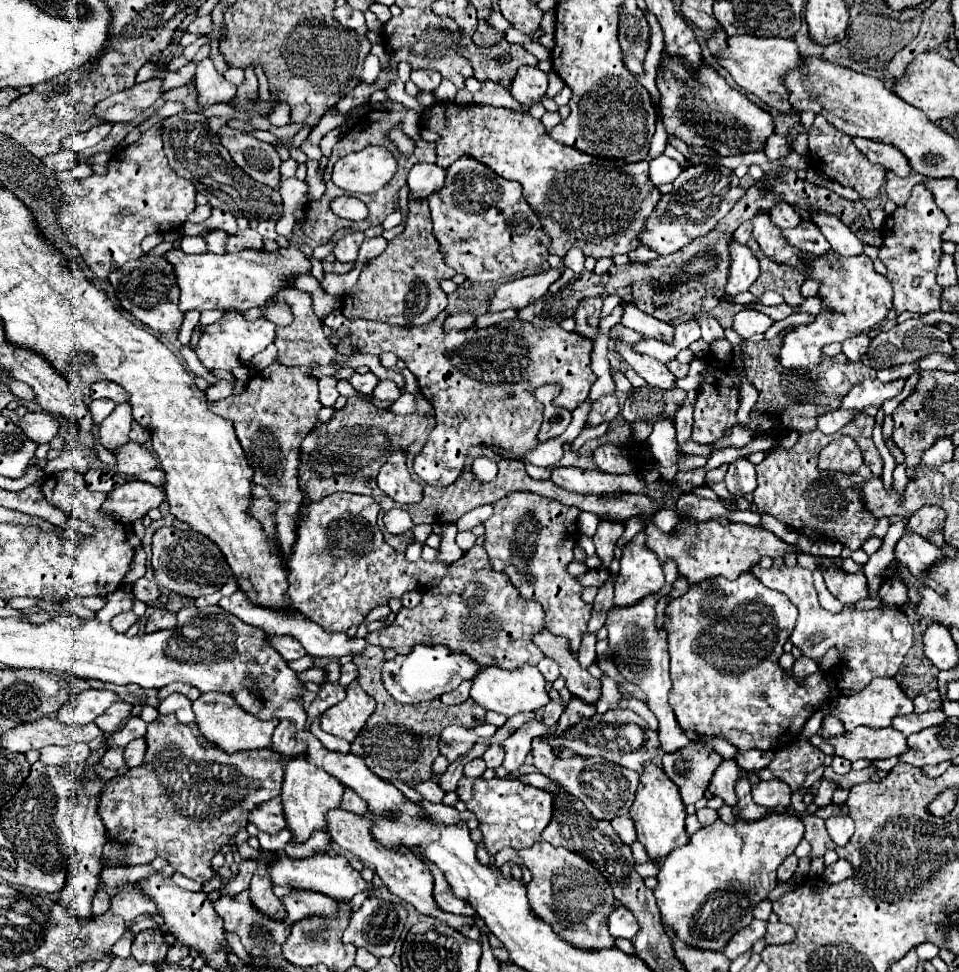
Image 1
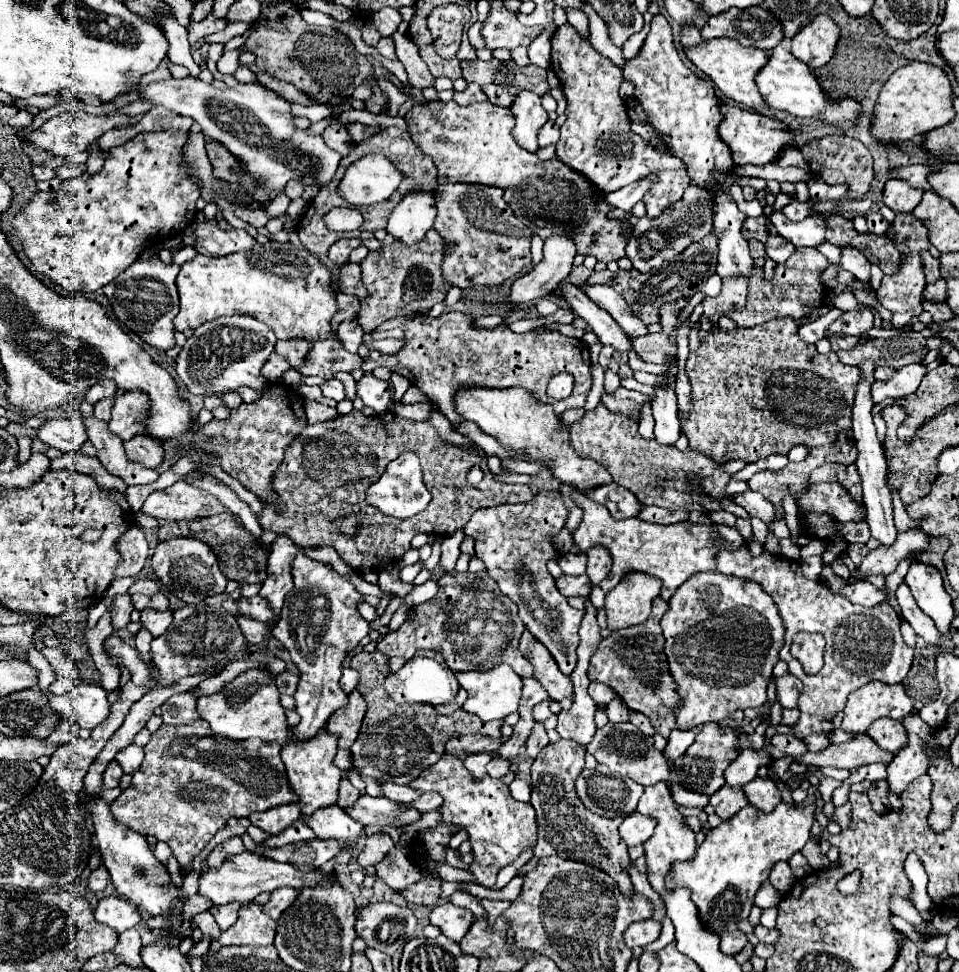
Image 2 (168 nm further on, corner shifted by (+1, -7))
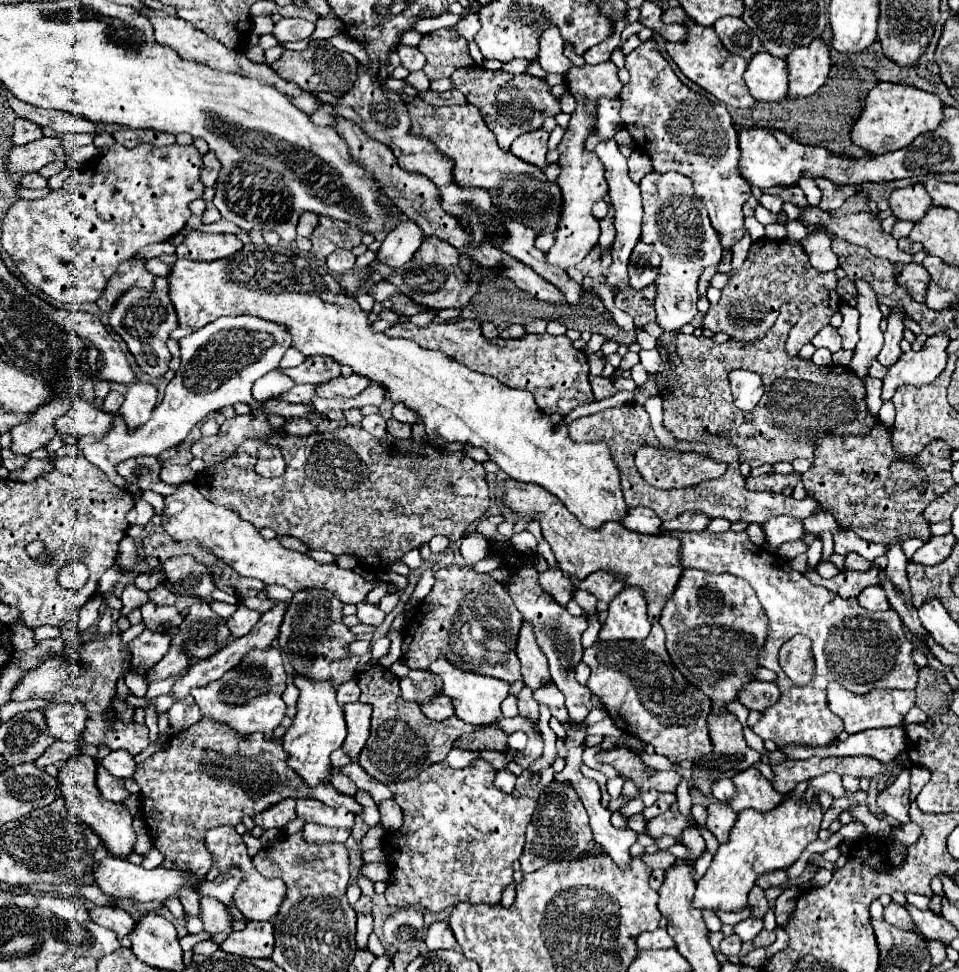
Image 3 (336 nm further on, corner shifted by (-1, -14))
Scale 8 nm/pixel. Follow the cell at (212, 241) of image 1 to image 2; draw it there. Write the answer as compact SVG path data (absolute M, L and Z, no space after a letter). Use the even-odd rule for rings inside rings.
M189 245L189 247L183 247L183 249L179 249L179 251L173 253L173 263L183 265L185 261L189 261L189 259L193 259L193 257L197 257L197 255L199 255L197 249L195 249L193 245Z

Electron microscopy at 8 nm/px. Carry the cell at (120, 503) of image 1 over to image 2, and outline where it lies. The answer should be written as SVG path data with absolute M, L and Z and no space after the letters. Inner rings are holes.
M177 481L175 485L163 491L153 491L145 499L141 511L155 519L179 521L179 519L199 519L219 515L229 509L223 507L217 501L217 497L205 493L203 489L197 489L187 481Z

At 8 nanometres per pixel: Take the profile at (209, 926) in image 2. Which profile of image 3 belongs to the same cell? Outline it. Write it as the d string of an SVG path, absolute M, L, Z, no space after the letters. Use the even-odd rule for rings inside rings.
M182 887L179 890L180 902L184 911L188 914L200 918L199 898L200 896L190 888Z

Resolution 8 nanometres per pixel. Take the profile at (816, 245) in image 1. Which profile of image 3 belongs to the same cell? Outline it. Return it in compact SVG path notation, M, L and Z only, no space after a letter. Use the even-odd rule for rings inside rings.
M639 242L629 258L629 284L635 290L643 290L653 284L659 272L659 262L661 256L649 244Z

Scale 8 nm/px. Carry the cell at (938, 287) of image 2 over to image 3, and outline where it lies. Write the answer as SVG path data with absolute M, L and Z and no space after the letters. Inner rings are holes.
M893 264L893 272L897 274L897 282L901 284L901 288L905 288L917 302L923 302L929 284L925 268L921 264Z

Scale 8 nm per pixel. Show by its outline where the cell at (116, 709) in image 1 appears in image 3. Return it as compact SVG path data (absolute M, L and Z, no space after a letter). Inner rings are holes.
M73 702L73 704L51 704L45 708L39 708L43 712L49 734L55 740L65 740L65 742L75 742L81 738L81 732L85 730L85 722L89 712L85 710L83 704Z

